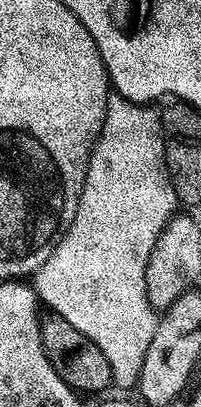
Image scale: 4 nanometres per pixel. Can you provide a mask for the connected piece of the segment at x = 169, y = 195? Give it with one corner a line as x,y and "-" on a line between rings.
115,93
109,94
102,133
90,153
86,181
74,221
70,221
50,257
46,257
44,264
34,272
34,286
41,304
51,314
70,321
78,333
86,333
86,337
90,337
90,341
106,353
112,381
117,388
132,389
137,386
142,361
146,360
146,349
154,338
158,315
146,297
146,265
165,225
178,211
178,200
164,154
162,119
152,110
151,106
143,103
135,103

